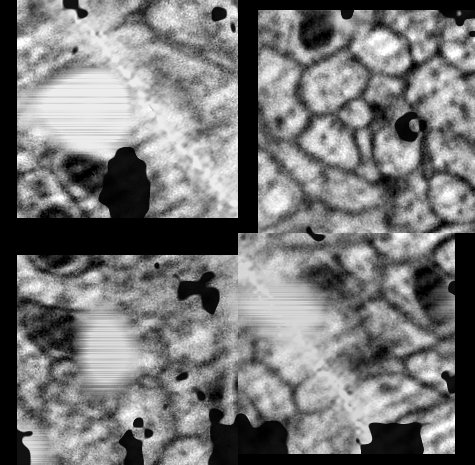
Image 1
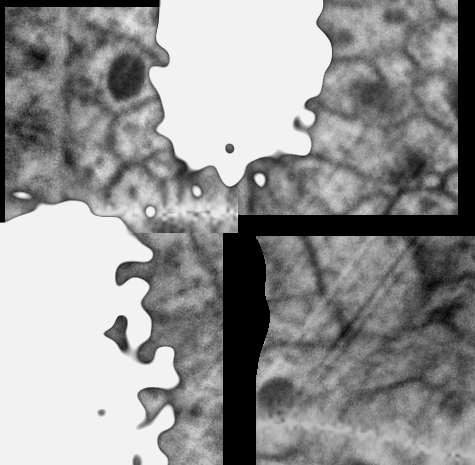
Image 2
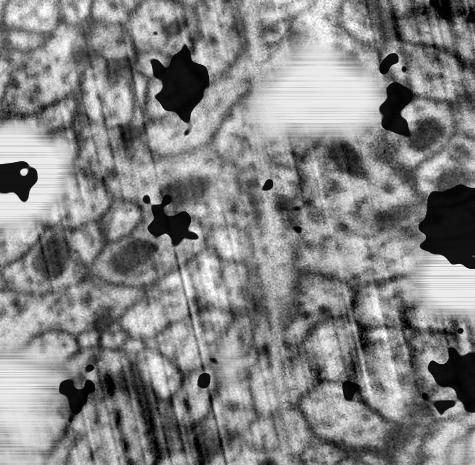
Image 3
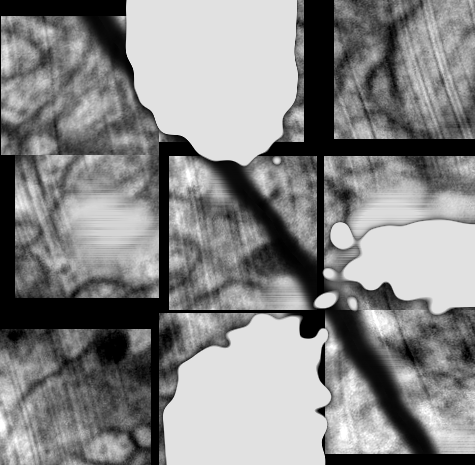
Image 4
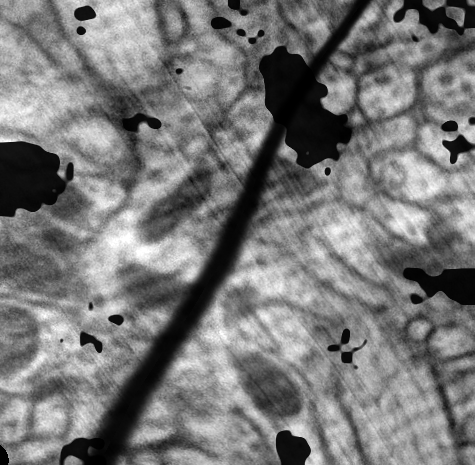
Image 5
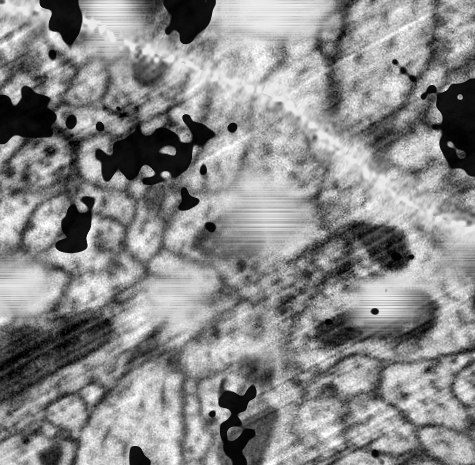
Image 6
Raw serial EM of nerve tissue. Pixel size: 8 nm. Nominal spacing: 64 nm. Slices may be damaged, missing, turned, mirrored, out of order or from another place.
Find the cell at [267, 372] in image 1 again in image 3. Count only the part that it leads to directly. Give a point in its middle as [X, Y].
[188, 409]

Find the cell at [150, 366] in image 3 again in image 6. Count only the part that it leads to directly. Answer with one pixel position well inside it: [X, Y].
[197, 440]

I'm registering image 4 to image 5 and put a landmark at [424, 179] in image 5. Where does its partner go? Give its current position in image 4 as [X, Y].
[143, 258]

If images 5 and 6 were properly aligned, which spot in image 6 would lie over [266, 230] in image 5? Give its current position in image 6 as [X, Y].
[226, 297]

